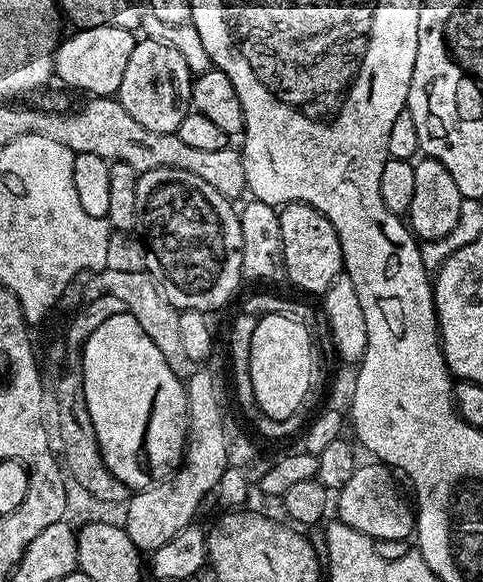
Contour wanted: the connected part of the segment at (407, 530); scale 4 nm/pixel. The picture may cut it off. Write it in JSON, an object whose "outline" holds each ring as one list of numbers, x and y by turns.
{"outline":[[376,461,370,463,370,465,361,464,351,480,337,494,337,518,339,522,347,524,375,541,407,540,416,527,415,514,411,508,409,510,404,507,394,485,391,470,385,464]]}

